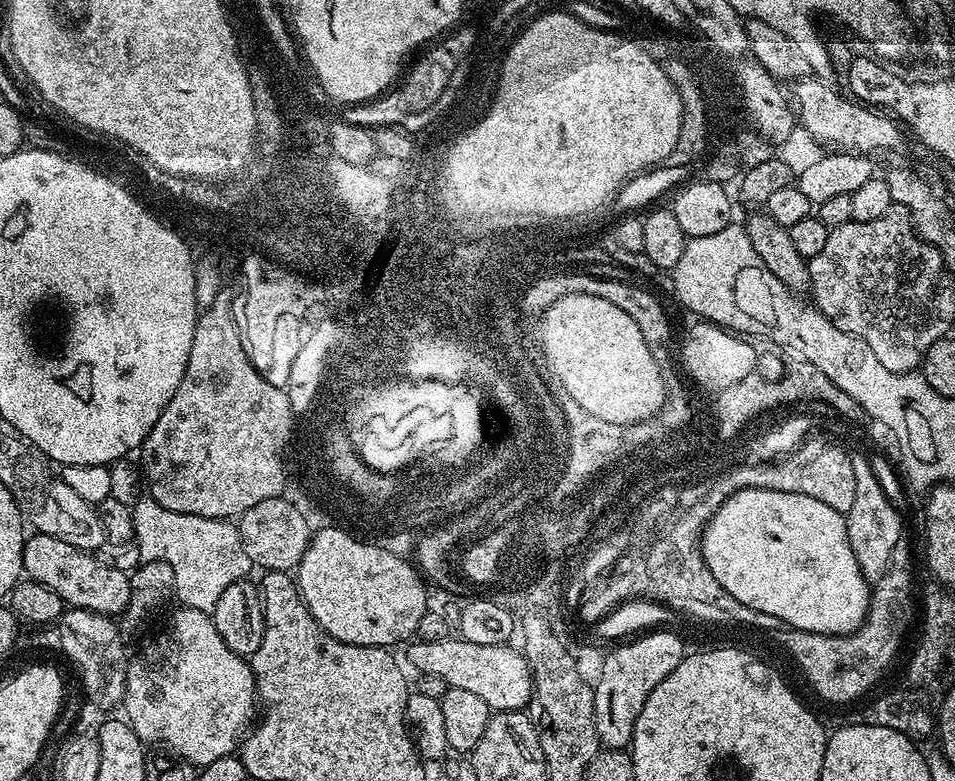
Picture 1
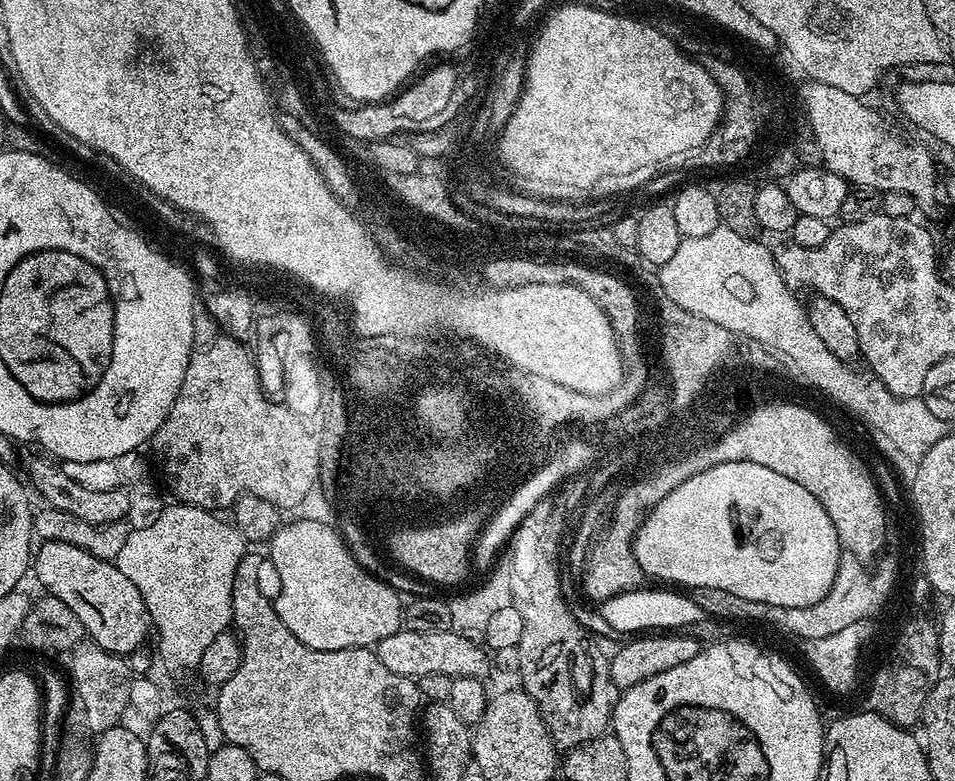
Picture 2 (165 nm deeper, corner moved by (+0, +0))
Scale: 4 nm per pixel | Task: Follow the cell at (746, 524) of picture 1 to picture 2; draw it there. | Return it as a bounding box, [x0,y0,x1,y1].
[634,462,842,607]

